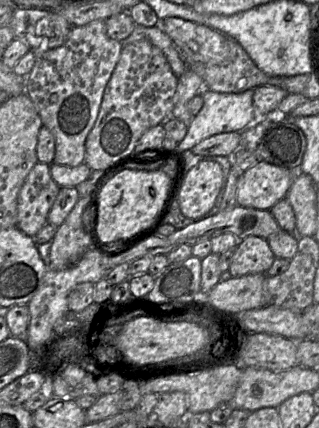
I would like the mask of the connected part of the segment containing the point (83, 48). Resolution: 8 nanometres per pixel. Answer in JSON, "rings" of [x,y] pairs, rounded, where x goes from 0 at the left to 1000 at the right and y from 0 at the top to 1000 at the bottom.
{"rings":[[[292,49],[273,58],[263,61],[232,61],[226,63],[213,89],[207,98],[179,112],[154,114],[138,121],[107,121],[110,124],[110,147],[94,166],[94,171],[78,180],[78,217],[91,224],[91,229],[100,234],[125,276],[132,283],[132,292],[144,294],[160,311],[169,315],[172,322],[172,364],[166,381],[219,388],[219,390],[238,390],[251,383],[257,383],[266,376],[266,332],[270,322],[292,299],[292,292],[301,283],[301,276],[310,264],[313,245],[320,238],[320,229],[326,222],[326,210],[332,206],[332,199],[339,189],[348,182],[348,175],[364,157],[364,150],[370,147],[370,140],[376,136],[379,119],[386,114],[386,100],[357,91],[348,91],[339,86],[332,77],[332,61],[329,49]]]}

